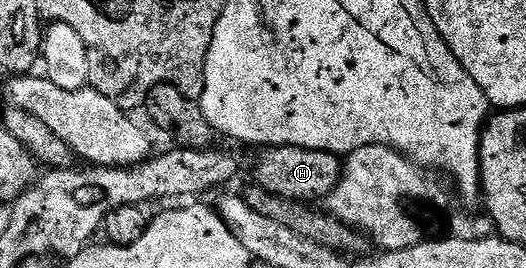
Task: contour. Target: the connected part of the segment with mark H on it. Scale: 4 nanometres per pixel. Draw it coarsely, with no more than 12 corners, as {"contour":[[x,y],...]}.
{"contour":[[269,145],[256,186],[275,197],[323,201],[343,159],[330,151]]}

